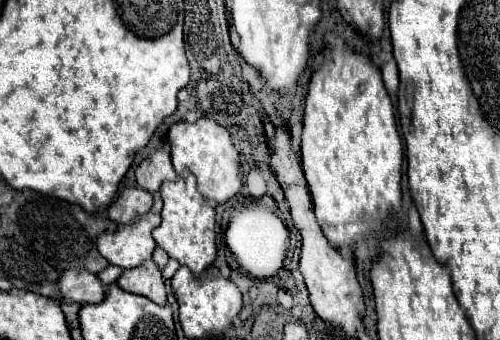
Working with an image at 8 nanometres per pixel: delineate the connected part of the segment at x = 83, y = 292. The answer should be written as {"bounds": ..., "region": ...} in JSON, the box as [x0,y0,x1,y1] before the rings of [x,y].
{"bounds":[59,269,105,303],"region":[[[69,269],[65,271],[61,277],[59,277],[59,291],[63,295],[65,301],[69,303],[101,303],[105,299],[105,285],[99,283],[99,277],[93,275],[91,271],[85,271],[85,269]]]}

